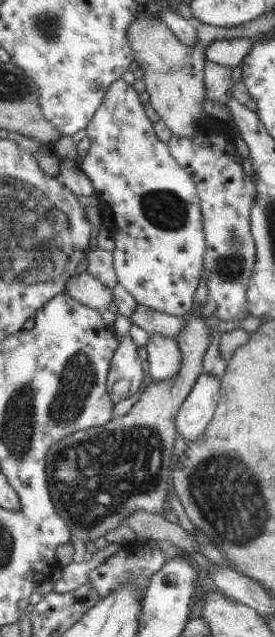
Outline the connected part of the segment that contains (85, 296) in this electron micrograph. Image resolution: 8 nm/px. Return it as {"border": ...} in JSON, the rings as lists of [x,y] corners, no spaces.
{"border":[[[87,271],[69,278],[65,292],[89,308],[101,312],[108,309],[113,291]]]}

